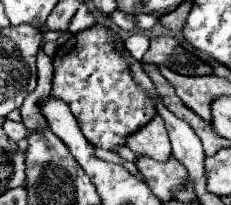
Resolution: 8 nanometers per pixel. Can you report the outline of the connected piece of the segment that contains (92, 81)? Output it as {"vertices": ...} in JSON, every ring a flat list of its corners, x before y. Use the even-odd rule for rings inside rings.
{"vertices":[[97,23,91,29,85,29,77,35,73,35,69,41,65,41,55,57,53,57,53,89,51,93,59,99,63,99,69,107,71,113,75,115,83,135,87,137,89,143,95,143,101,149,117,149,119,145,125,143,125,137,133,131,137,131,139,127,143,127,147,121,153,119,155,115,155,103,145,95,145,91,133,81,127,63,123,61,123,57,113,49,113,41,111,41,113,33,105,29,103,23]]}

